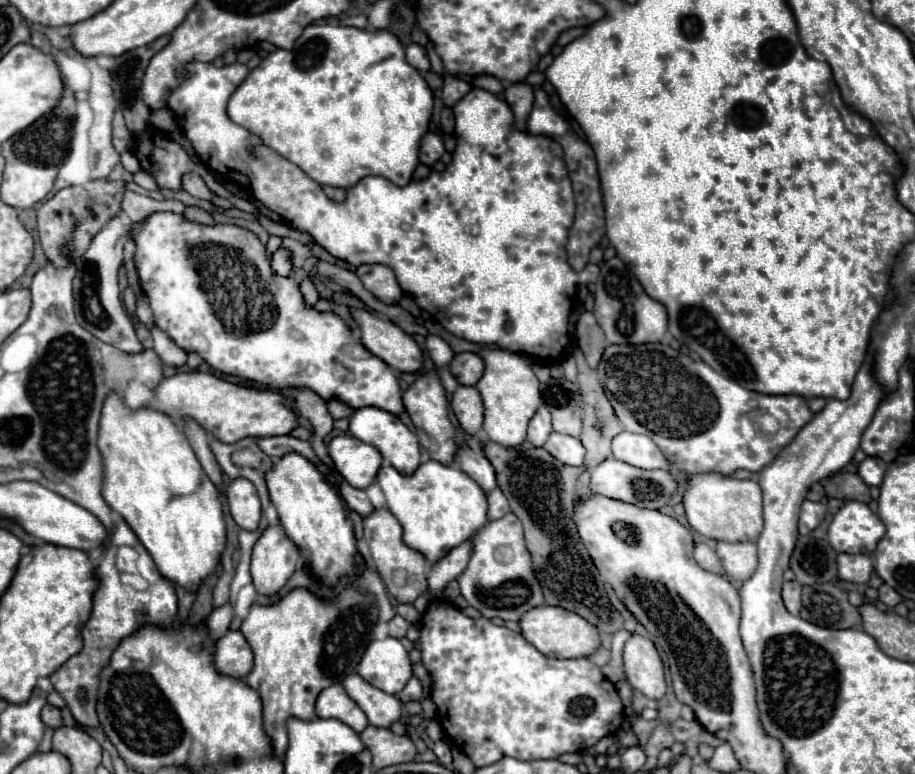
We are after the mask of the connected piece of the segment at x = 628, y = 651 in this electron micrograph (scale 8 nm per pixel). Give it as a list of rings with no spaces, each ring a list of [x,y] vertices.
[[[632,635],[624,645],[624,669],[632,689],[638,689],[650,699],[660,699],[666,693],[664,665],[648,637]]]

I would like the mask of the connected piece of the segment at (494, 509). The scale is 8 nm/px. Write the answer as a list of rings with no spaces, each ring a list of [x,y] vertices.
[[[496,487],[494,491],[490,491],[488,495],[488,515],[490,519],[500,519],[502,515],[510,513],[510,505],[508,499],[502,495],[502,489]]]

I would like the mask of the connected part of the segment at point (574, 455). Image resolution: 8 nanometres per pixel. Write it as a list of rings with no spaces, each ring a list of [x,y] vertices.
[[[552,433],[548,437],[544,449],[566,465],[582,465],[584,463],[586,449],[582,447],[582,441],[576,439],[576,437],[562,435],[562,433]]]

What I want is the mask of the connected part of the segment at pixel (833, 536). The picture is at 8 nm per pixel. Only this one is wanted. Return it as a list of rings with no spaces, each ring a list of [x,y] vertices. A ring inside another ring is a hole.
[[[846,501],[846,505],[834,515],[828,541],[836,551],[872,555],[878,539],[884,537],[884,525],[866,503]]]

